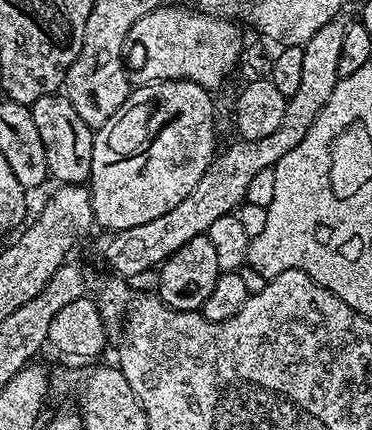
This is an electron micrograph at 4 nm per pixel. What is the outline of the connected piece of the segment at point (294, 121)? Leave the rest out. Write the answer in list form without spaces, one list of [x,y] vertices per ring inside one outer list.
[[[338,18],[323,26],[319,32],[309,38],[307,44],[302,46],[301,82],[297,86],[297,94],[293,94],[287,101],[285,122],[281,122],[281,126],[277,126],[277,134],[269,134],[269,138],[257,138],[256,140],[236,139],[236,144],[229,145],[224,152],[222,149],[211,161],[209,170],[205,170],[205,174],[201,178],[201,182],[197,182],[193,194],[189,194],[189,198],[185,198],[177,206],[173,206],[173,210],[169,210],[169,214],[161,214],[161,218],[153,218],[153,222],[145,222],[142,226],[129,226],[129,230],[117,230],[103,234],[99,240],[99,252],[103,255],[104,262],[115,271],[112,273],[123,278],[132,278],[131,276],[139,276],[142,272],[149,271],[150,268],[158,269],[173,253],[181,250],[181,246],[185,246],[185,242],[193,242],[193,238],[206,234],[209,226],[213,226],[213,222],[217,222],[217,218],[232,215],[246,201],[249,186],[252,185],[253,178],[257,174],[261,174],[261,170],[274,168],[278,160],[285,158],[285,154],[289,154],[289,150],[293,150],[295,146],[301,146],[301,142],[309,134],[321,112],[325,110],[329,98],[333,98],[333,90],[337,90],[337,82],[341,78],[339,75],[341,38],[345,38],[345,24],[342,19]]]

